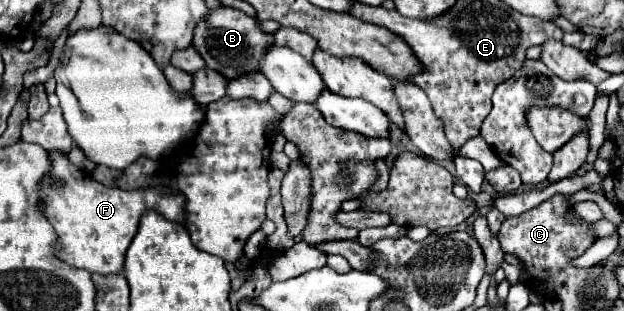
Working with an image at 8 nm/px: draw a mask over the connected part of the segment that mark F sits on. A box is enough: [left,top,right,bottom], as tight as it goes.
[39,150,185,274]

